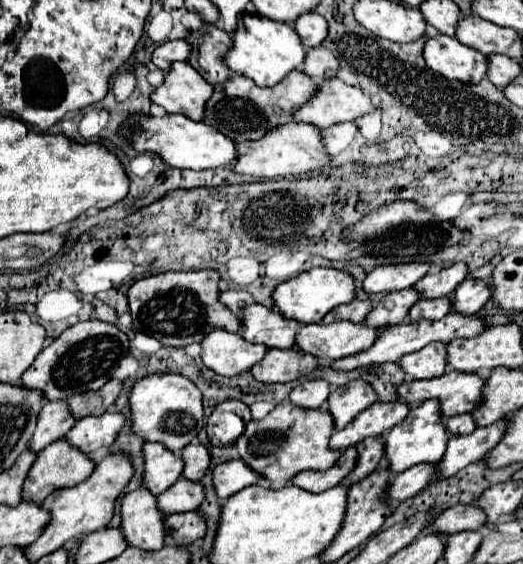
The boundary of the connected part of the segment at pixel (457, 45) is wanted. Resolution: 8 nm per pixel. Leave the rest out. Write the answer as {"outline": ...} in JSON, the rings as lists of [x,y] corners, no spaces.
{"outline":[[[438,35],[428,39],[422,55],[426,65],[448,81],[478,83],[486,75],[486,57],[462,45],[456,37]]]}

